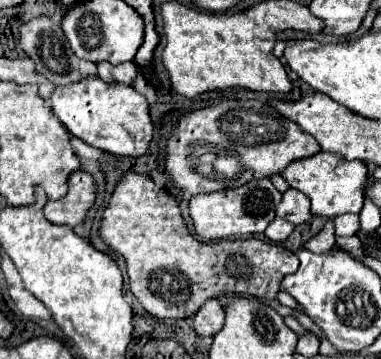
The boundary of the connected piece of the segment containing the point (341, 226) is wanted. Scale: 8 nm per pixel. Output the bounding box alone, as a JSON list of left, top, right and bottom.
[334,213,360,235]

